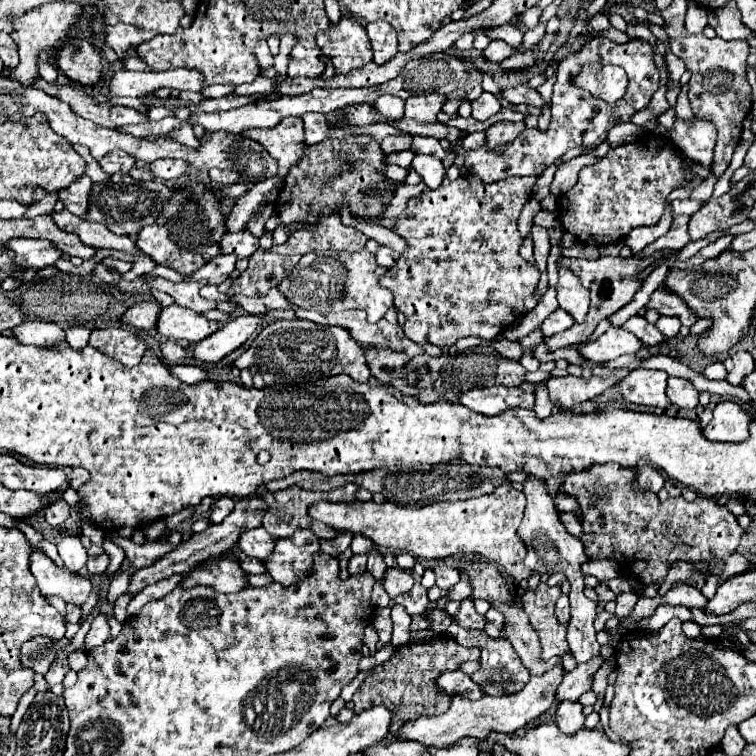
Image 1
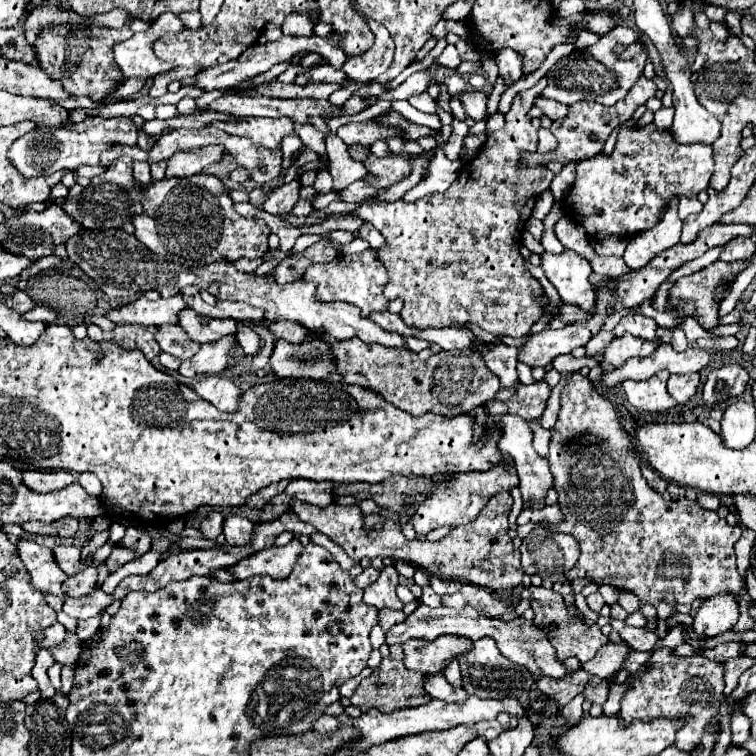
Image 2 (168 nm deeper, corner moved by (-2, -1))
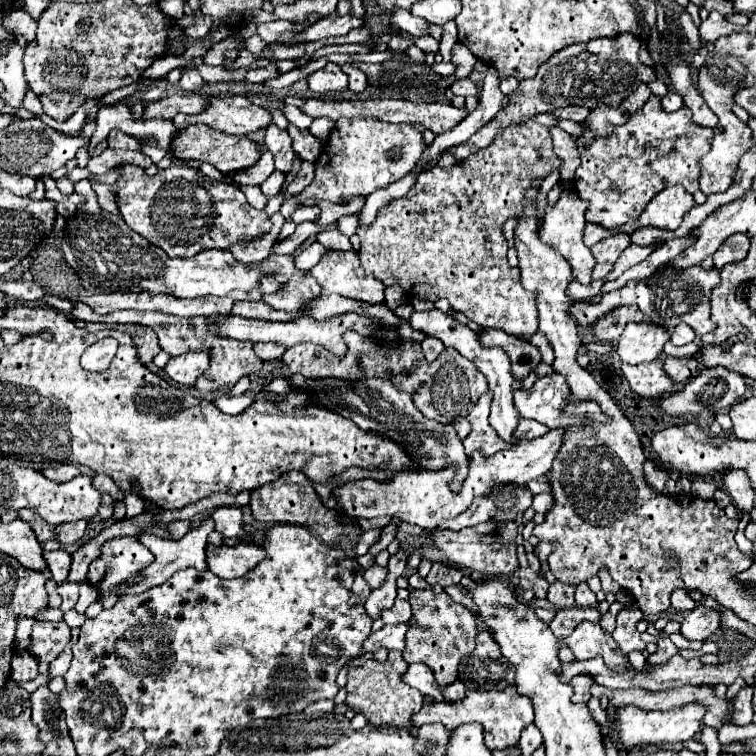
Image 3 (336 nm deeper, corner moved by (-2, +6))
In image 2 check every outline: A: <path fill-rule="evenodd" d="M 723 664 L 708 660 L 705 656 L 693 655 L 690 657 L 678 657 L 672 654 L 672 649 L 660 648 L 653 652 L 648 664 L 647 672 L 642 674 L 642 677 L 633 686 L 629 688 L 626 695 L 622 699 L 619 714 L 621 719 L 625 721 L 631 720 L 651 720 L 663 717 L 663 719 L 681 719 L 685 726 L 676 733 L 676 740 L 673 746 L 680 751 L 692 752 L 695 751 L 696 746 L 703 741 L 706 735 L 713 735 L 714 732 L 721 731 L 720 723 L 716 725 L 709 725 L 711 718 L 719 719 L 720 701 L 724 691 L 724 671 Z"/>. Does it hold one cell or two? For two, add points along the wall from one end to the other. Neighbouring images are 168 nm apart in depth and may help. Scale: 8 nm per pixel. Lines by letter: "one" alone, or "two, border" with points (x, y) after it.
A: one

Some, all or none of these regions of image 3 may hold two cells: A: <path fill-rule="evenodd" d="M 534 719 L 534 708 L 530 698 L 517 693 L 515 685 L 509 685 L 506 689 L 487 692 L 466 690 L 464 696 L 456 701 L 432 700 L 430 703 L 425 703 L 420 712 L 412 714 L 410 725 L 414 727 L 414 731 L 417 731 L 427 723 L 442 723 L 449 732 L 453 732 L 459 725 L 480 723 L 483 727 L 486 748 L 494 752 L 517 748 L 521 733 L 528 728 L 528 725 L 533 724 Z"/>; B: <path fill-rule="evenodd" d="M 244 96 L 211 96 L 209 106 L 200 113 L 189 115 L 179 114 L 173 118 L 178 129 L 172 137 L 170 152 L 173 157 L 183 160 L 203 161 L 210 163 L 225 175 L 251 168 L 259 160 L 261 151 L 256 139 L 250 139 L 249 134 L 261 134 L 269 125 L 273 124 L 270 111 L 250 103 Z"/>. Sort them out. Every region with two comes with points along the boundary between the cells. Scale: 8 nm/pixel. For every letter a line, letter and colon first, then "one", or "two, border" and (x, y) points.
A: one
B: two, border (178, 130), (185, 128), (189, 124), (202, 123), (230, 134), (248, 136)

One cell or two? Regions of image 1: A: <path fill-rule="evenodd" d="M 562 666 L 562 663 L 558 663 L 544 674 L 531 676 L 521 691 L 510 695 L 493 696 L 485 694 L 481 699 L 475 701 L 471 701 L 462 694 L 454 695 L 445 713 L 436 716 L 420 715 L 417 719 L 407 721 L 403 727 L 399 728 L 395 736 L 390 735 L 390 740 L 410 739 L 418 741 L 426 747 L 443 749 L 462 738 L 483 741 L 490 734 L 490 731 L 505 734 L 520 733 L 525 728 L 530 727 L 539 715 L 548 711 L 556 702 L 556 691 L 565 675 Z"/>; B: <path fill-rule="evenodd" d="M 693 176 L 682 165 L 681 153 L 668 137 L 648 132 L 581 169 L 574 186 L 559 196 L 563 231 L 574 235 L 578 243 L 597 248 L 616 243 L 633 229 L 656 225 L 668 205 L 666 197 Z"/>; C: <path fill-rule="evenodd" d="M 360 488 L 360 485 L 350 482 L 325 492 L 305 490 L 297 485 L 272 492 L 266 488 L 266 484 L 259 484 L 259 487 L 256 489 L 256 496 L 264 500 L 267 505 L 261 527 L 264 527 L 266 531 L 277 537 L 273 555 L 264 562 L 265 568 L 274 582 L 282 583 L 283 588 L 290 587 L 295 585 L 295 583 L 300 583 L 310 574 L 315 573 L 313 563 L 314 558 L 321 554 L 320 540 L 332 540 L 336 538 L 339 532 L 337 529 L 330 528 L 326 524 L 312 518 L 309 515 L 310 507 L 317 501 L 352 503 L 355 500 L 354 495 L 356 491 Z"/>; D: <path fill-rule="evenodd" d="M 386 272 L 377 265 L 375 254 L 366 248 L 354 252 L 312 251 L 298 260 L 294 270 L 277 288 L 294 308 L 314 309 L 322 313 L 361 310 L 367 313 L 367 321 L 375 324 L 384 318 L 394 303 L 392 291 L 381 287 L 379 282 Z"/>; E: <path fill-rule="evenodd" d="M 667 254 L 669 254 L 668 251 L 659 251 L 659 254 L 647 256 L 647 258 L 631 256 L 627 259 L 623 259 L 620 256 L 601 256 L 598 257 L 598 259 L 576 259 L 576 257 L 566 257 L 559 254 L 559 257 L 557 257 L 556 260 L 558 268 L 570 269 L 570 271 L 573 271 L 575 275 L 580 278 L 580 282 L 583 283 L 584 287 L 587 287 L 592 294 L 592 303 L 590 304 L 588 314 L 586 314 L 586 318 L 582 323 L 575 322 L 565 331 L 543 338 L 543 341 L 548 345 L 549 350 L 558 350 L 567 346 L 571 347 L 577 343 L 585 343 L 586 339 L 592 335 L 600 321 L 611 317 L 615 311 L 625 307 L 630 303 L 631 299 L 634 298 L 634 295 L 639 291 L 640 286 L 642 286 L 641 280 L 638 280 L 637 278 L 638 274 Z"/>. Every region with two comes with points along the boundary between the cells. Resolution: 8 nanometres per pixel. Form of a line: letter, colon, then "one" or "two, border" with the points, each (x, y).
A: one
B: one
C: two, border (277, 539), (289, 536), (299, 527), (310, 529), (320, 539)
D: one
E: one

